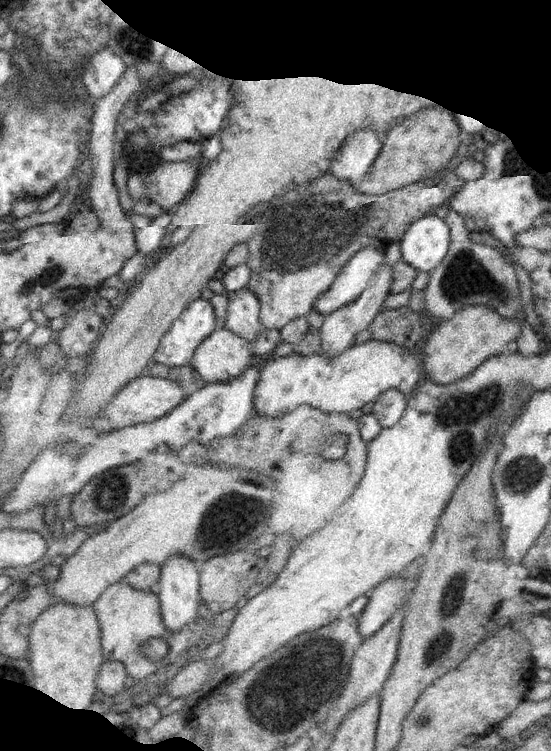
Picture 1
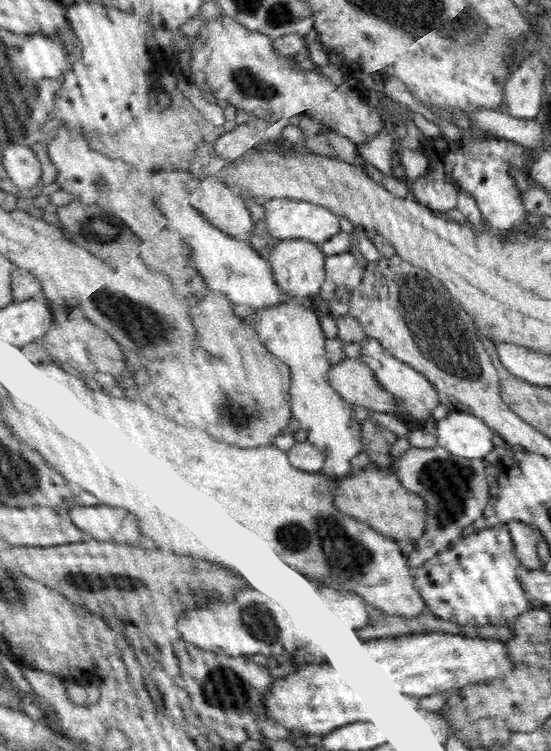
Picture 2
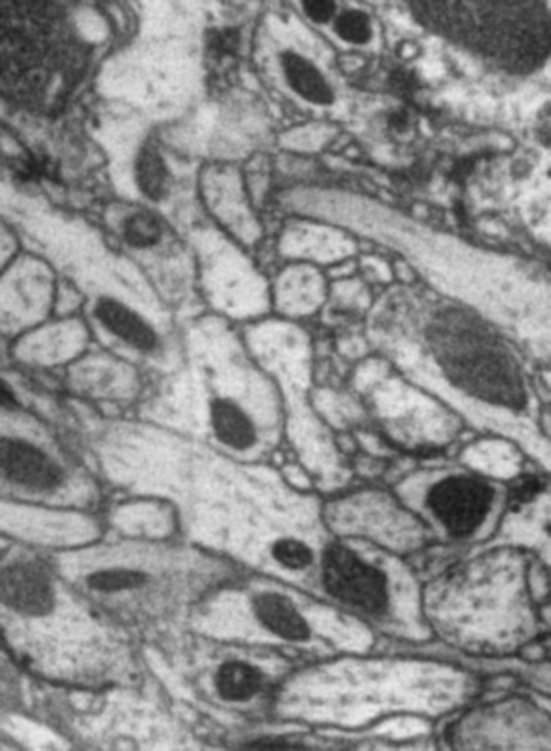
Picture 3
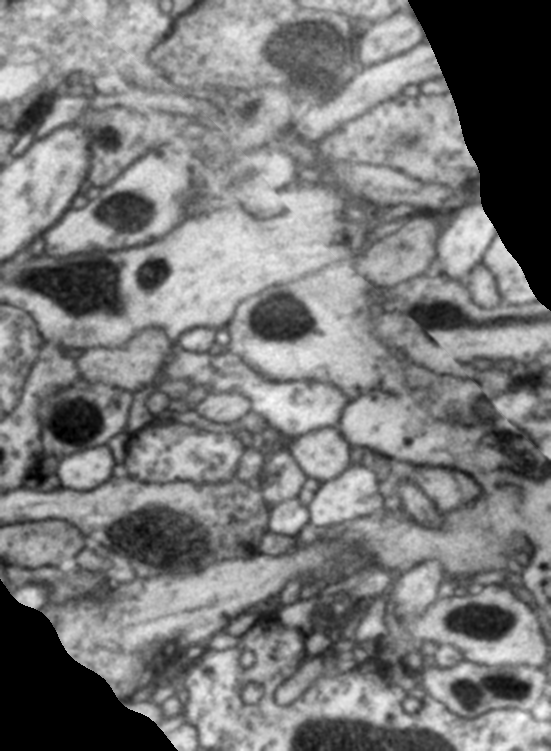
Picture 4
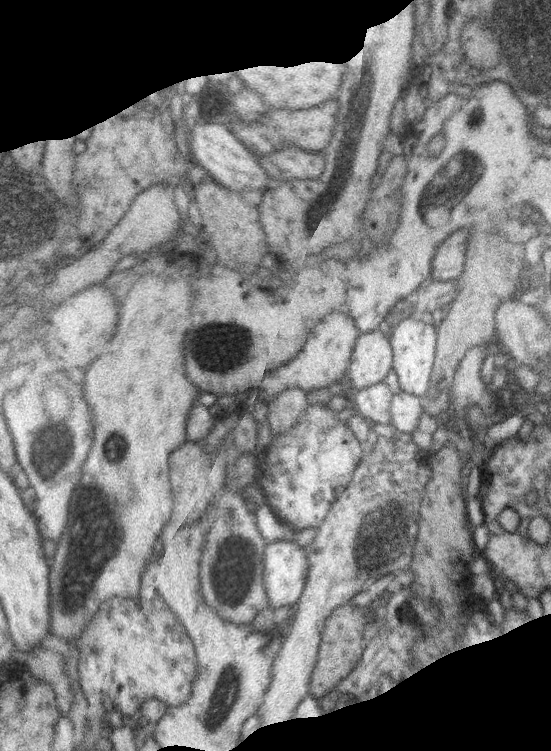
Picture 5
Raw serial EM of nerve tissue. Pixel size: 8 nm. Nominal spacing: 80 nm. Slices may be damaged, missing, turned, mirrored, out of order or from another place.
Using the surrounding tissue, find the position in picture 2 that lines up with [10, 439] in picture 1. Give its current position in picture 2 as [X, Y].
[118, 130]

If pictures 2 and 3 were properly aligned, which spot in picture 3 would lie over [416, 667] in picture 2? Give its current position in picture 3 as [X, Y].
[424, 689]

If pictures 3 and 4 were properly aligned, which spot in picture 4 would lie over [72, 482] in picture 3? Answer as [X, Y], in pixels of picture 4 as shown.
[352, 156]

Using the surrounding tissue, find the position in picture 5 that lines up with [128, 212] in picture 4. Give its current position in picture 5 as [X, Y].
[52, 454]

